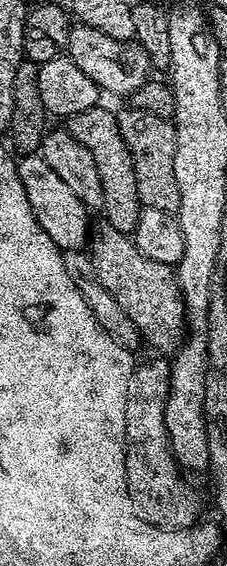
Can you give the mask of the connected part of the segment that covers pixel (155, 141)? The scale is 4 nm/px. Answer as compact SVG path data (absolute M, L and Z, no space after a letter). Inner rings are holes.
M126 106L117 112L123 142L131 150L135 166L137 199L142 205L155 210L176 213L179 206L179 182L175 182L175 138L177 130L168 119L157 117L145 109Z

